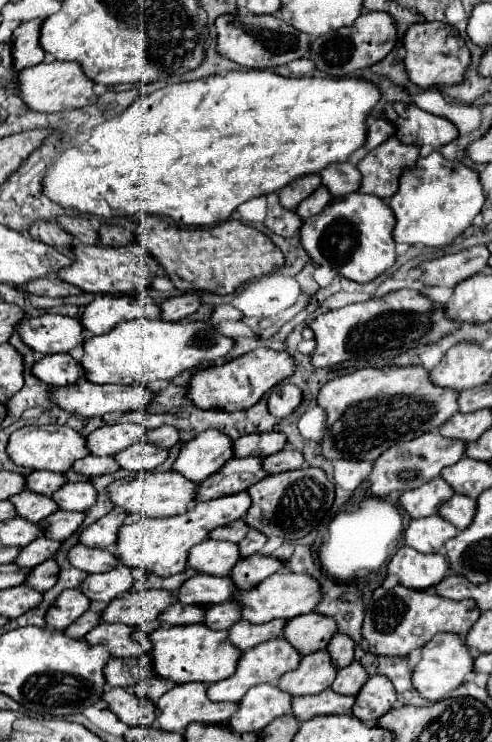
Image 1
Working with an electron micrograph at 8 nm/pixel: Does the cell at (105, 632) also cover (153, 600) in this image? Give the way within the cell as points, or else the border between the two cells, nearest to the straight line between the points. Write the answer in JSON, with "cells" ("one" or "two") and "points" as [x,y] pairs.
{"cells":"two","points":[[100,622],[117,622],[140,628]]}

